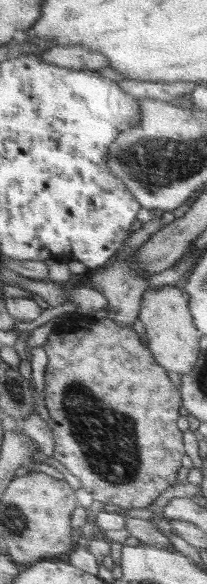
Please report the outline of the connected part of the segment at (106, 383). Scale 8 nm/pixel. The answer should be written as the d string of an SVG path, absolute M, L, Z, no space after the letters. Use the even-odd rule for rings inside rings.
M100 316L100 322L95 324L82 324L82 320L78 320L78 324L66 324L66 328L62 328L62 330L55 328L48 336L43 348L48 360L44 398L46 408L51 416L55 442L51 456L56 458L62 466L65 466L66 470L70 470L70 473L80 481L81 487L92 495L93 500L104 504L114 504L120 508L149 508L165 490L173 485L178 485L178 476L182 476L183 460L186 455L184 450L186 428L182 428L182 424L178 424L178 420L182 420L182 408L185 407L182 391L180 387L178 388L178 384L174 384L174 376L170 376L170 371L154 360L149 346L142 343L138 334L132 328L118 324L111 318L101 320ZM106 410L114 410L122 416L106 416Z

